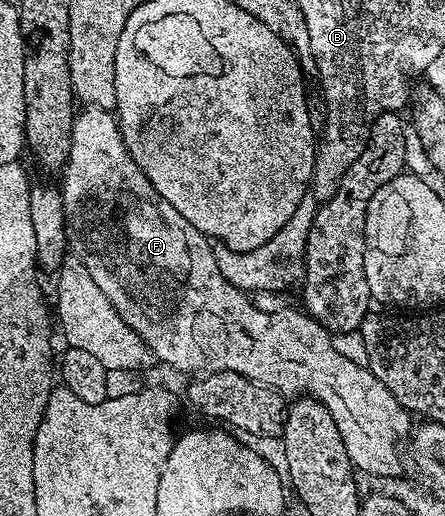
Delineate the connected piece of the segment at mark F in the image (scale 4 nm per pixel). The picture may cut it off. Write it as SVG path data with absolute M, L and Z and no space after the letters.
M89 105L76 112L75 122L71 127L71 146L67 156L67 164L63 166L61 176L63 176L61 192L63 194L63 214L65 215L65 235L67 236L68 250L78 257L80 263L87 268L93 283L97 283L97 287L101 287L101 293L105 295L105 299L109 299L109 303L113 303L117 315L121 315L123 322L129 327L133 327L133 331L137 331L137 335L151 348L151 356L156 362L164 361L169 368L176 369L179 373L191 373L190 375L233 371L245 375L251 381L256 381L258 385L264 385L267 389L275 389L278 393L306 395L317 399L329 409L329 415L333 415L333 423L337 423L337 431L341 431L341 443L345 443L345 451L349 451L349 459L360 474L372 473L375 477L395 477L398 475L399 457L395 454L395 444L398 443L399 437L404 436L403 438L406 438L408 436L409 430L412 428L412 414L404 409L401 403L397 403L397 399L391 394L389 387L385 387L385 383L381 383L381 379L372 375L366 364L359 362L358 365L353 358L346 357L331 342L333 337L328 329L321 323L314 321L306 311L300 311L298 308L296 308L297 310L290 309L290 307L281 308L276 313L261 311L246 292L222 277L222 273L217 267L217 259L214 258L212 242L204 233L197 231L197 227L193 227L193 223L189 223L189 219L185 219L185 215L173 211L173 207L169 207L169 203L165 203L165 199L161 199L161 195L157 195L157 191L149 183L149 179L145 179L141 167L137 167L137 163L133 163L133 159L123 142L123 136L119 134L119 123L115 120L115 114L112 110Z

